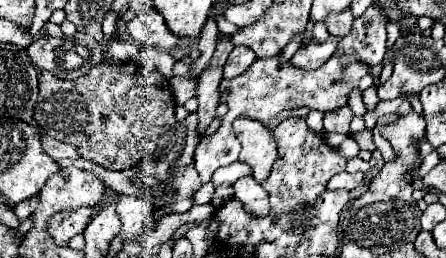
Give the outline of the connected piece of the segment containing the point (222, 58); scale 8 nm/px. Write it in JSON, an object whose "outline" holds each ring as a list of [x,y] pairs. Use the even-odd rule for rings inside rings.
{"outline":[[[228,37],[218,39],[218,47],[212,55],[212,59],[208,61],[206,69],[200,73],[198,77],[198,131],[204,133],[206,127],[212,123],[214,115],[216,115],[216,107],[220,103],[220,93],[218,93],[218,83],[222,79],[222,67],[228,59],[228,53],[232,51],[232,43]]]}

